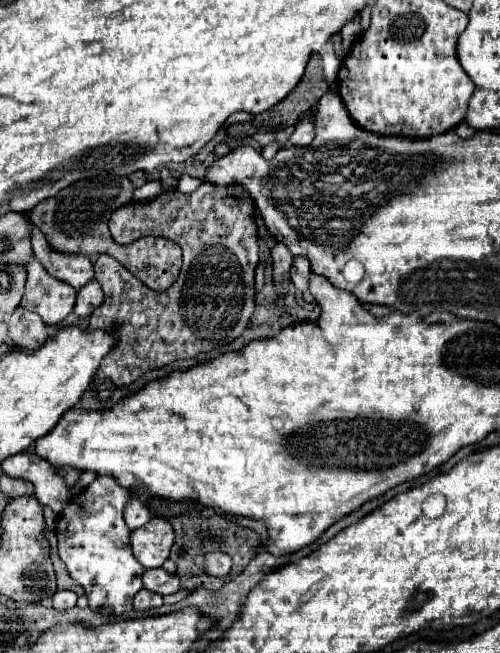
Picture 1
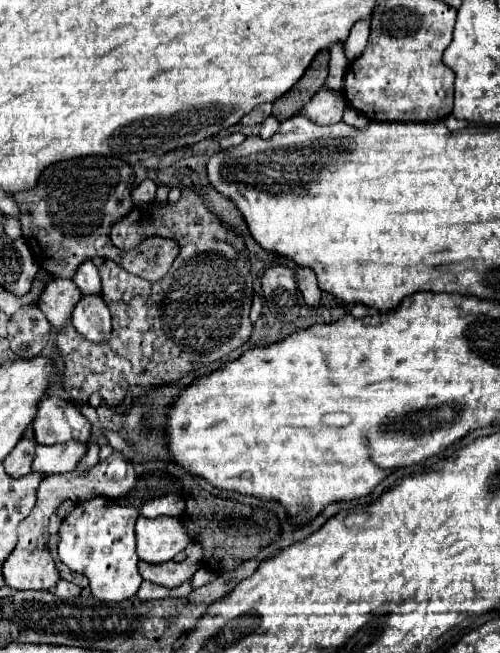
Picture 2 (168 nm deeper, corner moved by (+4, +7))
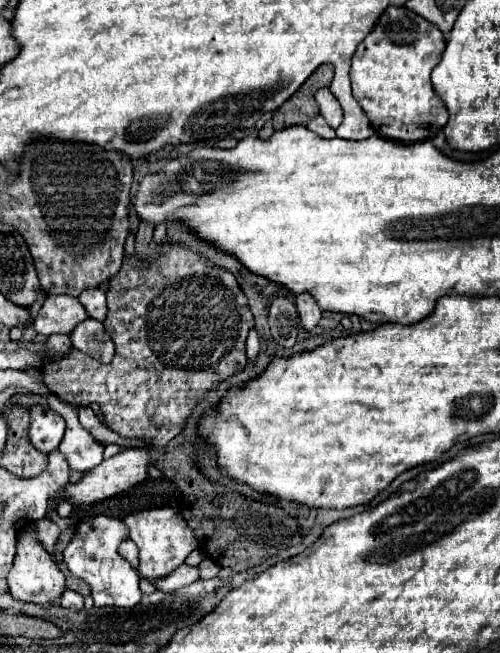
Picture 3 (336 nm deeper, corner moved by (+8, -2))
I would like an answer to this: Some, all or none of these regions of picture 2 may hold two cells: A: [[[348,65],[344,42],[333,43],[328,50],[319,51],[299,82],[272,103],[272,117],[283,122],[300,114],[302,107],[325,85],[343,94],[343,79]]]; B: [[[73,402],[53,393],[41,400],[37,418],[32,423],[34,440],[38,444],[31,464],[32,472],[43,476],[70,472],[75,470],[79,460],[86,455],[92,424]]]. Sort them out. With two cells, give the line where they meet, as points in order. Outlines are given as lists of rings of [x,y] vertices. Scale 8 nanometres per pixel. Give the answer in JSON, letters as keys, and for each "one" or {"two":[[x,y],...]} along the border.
{"A":{"two":[[328,49],[328,73],[325,84]]},"B":{"two":[[87,444],[70,440],[50,445],[38,445]]}}

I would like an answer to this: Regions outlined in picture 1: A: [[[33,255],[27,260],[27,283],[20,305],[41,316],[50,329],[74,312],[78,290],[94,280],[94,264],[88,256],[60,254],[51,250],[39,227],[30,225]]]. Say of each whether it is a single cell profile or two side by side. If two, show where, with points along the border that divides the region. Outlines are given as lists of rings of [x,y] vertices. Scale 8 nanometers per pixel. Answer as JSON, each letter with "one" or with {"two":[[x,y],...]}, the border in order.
{"A":{"two":[[33,255],[53,277],[72,285],[77,291]]}}

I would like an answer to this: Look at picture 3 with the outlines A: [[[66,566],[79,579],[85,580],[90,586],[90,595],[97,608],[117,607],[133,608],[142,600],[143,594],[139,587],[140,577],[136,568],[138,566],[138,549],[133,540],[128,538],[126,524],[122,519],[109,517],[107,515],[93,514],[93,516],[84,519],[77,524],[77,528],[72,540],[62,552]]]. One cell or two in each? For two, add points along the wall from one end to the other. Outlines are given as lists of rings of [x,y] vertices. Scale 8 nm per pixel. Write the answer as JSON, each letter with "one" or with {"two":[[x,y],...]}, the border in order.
{"A":{"two":[[127,538],[118,546],[117,551],[135,569]]}}

